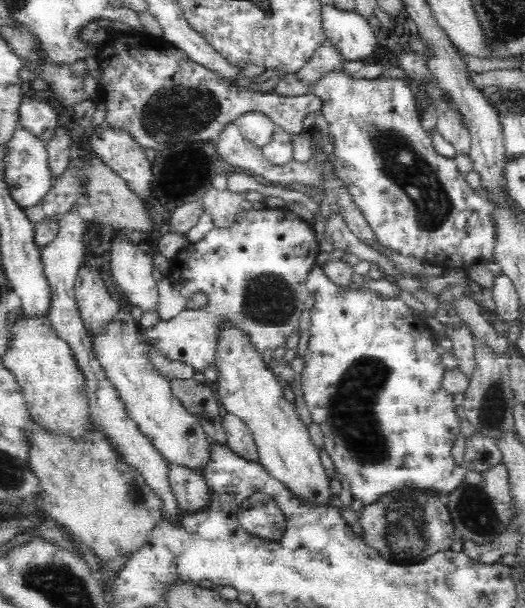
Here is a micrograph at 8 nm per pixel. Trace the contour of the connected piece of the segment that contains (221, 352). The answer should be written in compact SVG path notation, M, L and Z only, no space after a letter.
M221 316L215 342L219 404L228 414L238 416L252 432L260 464L276 479L312 503L327 503L329 479L321 465L320 453L310 442L307 425L298 417L294 404L284 397L284 383L268 369L263 355L254 348L250 336L232 320Z

